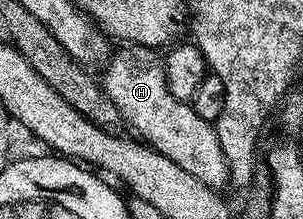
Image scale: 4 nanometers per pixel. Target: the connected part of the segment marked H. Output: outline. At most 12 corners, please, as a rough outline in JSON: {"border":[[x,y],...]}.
{"border":[[128,44],[102,85],[147,145],[213,188],[230,182],[216,127]]}

